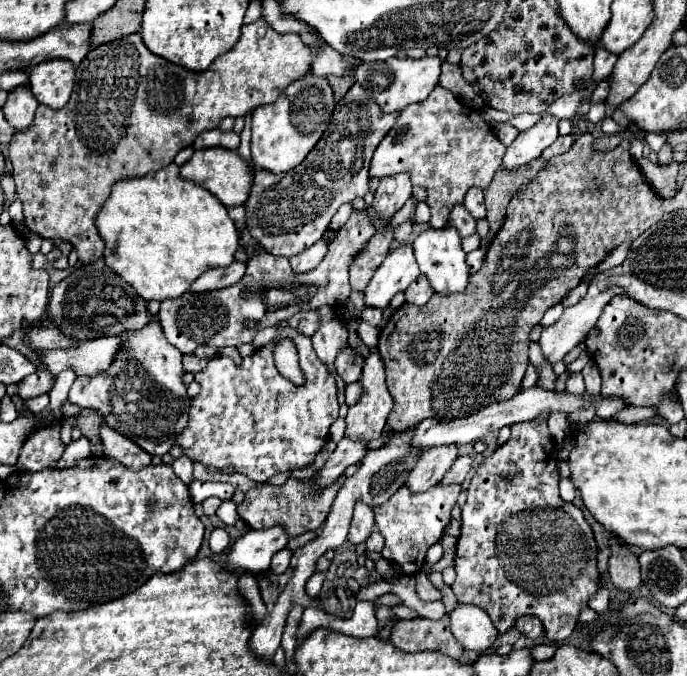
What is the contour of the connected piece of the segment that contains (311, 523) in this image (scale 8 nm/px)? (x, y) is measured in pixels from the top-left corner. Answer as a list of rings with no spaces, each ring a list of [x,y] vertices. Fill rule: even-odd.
[[[318,470],[314,472],[314,476],[310,480],[304,480],[304,482],[290,476],[280,486],[274,486],[268,482],[254,484],[254,488],[250,488],[244,494],[244,500],[238,504],[238,516],[254,530],[282,526],[290,538],[300,536],[308,530],[318,530],[324,524],[324,520],[332,508],[334,496],[340,490],[340,486],[344,484],[346,476],[340,476],[334,484],[330,484],[326,488],[316,488],[316,476],[318,476]]]

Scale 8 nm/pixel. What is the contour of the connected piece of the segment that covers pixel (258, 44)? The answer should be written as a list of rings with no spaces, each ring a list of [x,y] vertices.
[[[264,18],[242,26],[238,44],[230,52],[218,56],[212,66],[202,72],[202,82],[196,72],[178,68],[152,54],[144,46],[140,34],[130,34],[90,50],[76,68],[76,82],[68,104],[60,110],[40,106],[34,124],[24,132],[16,132],[10,140],[8,156],[16,190],[24,206],[26,226],[42,238],[52,238],[54,244],[58,240],[72,242],[84,264],[98,260],[106,246],[94,218],[110,196],[114,182],[166,168],[182,148],[190,146],[202,132],[216,128],[222,118],[238,118],[248,110],[274,102],[290,82],[302,78],[310,70],[310,64],[310,52],[300,34],[280,34],[270,28]]]

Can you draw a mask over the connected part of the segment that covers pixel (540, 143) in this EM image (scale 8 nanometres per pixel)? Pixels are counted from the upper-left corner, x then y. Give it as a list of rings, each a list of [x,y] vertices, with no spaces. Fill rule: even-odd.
[[[544,116],[540,122],[536,122],[532,128],[520,132],[516,140],[508,146],[502,168],[506,172],[514,172],[524,164],[530,164],[536,160],[548,146],[552,146],[558,138],[558,118]]]

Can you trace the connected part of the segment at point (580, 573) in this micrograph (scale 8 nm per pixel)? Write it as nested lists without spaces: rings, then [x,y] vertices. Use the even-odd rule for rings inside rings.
[[[546,416],[542,418],[536,418],[536,420],[528,420],[528,422],[518,422],[512,426],[512,434],[510,434],[510,440],[504,442],[502,446],[498,446],[492,454],[484,456],[482,458],[482,464],[476,468],[472,480],[470,480],[470,486],[468,486],[468,502],[462,506],[462,530],[460,530],[460,536],[458,536],[458,544],[456,544],[456,580],[452,584],[452,590],[458,598],[458,602],[464,602],[464,604],[474,604],[478,608],[482,608],[490,620],[494,622],[496,630],[498,632],[506,632],[514,620],[518,616],[524,616],[524,614],[530,614],[530,616],[536,616],[540,618],[540,622],[544,624],[546,628],[546,638],[550,642],[562,642],[566,640],[572,632],[574,632],[574,626],[578,624],[578,616],[584,608],[588,608],[588,600],[602,588],[600,584],[600,572],[598,572],[598,546],[596,546],[596,540],[592,536],[592,530],[582,514],[580,508],[576,508],[574,504],[570,502],[564,502],[560,498],[560,492],[558,492],[558,466],[556,466],[556,456],[554,456],[554,442],[552,442],[552,436],[546,428]]]

